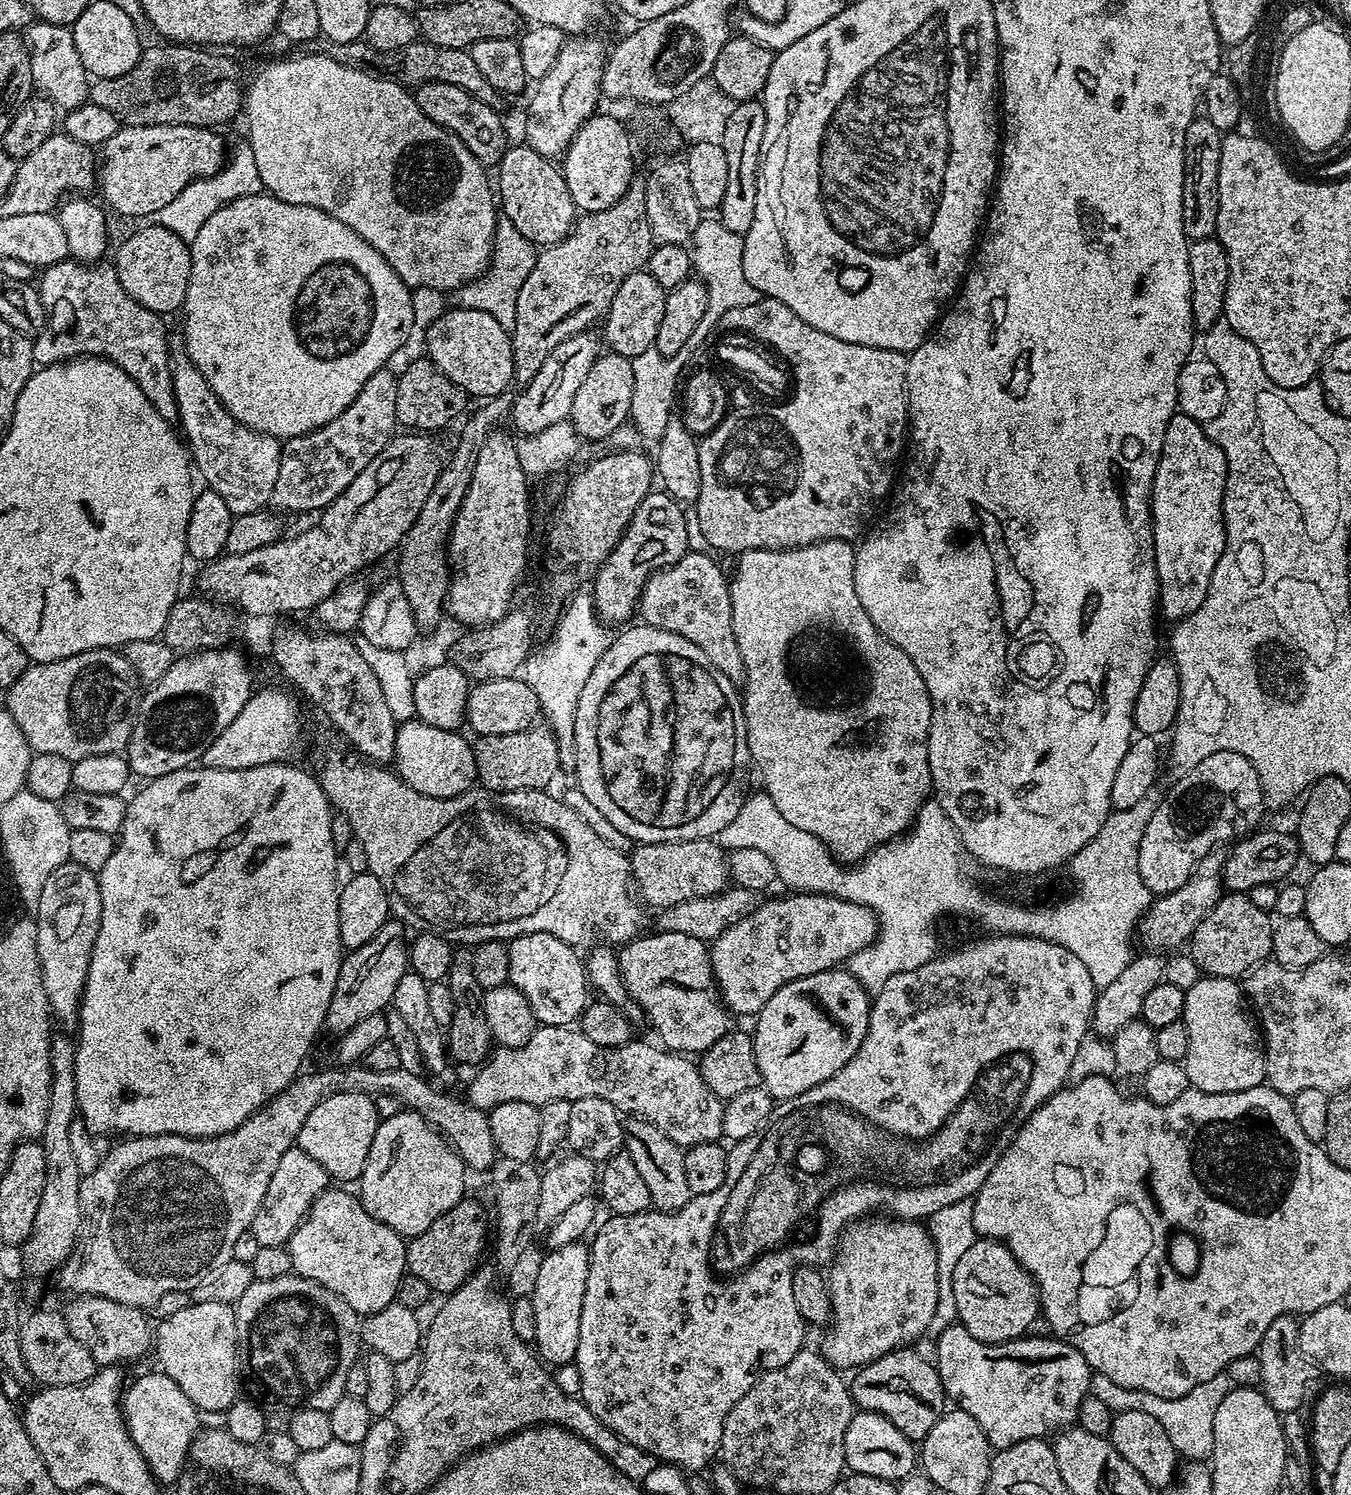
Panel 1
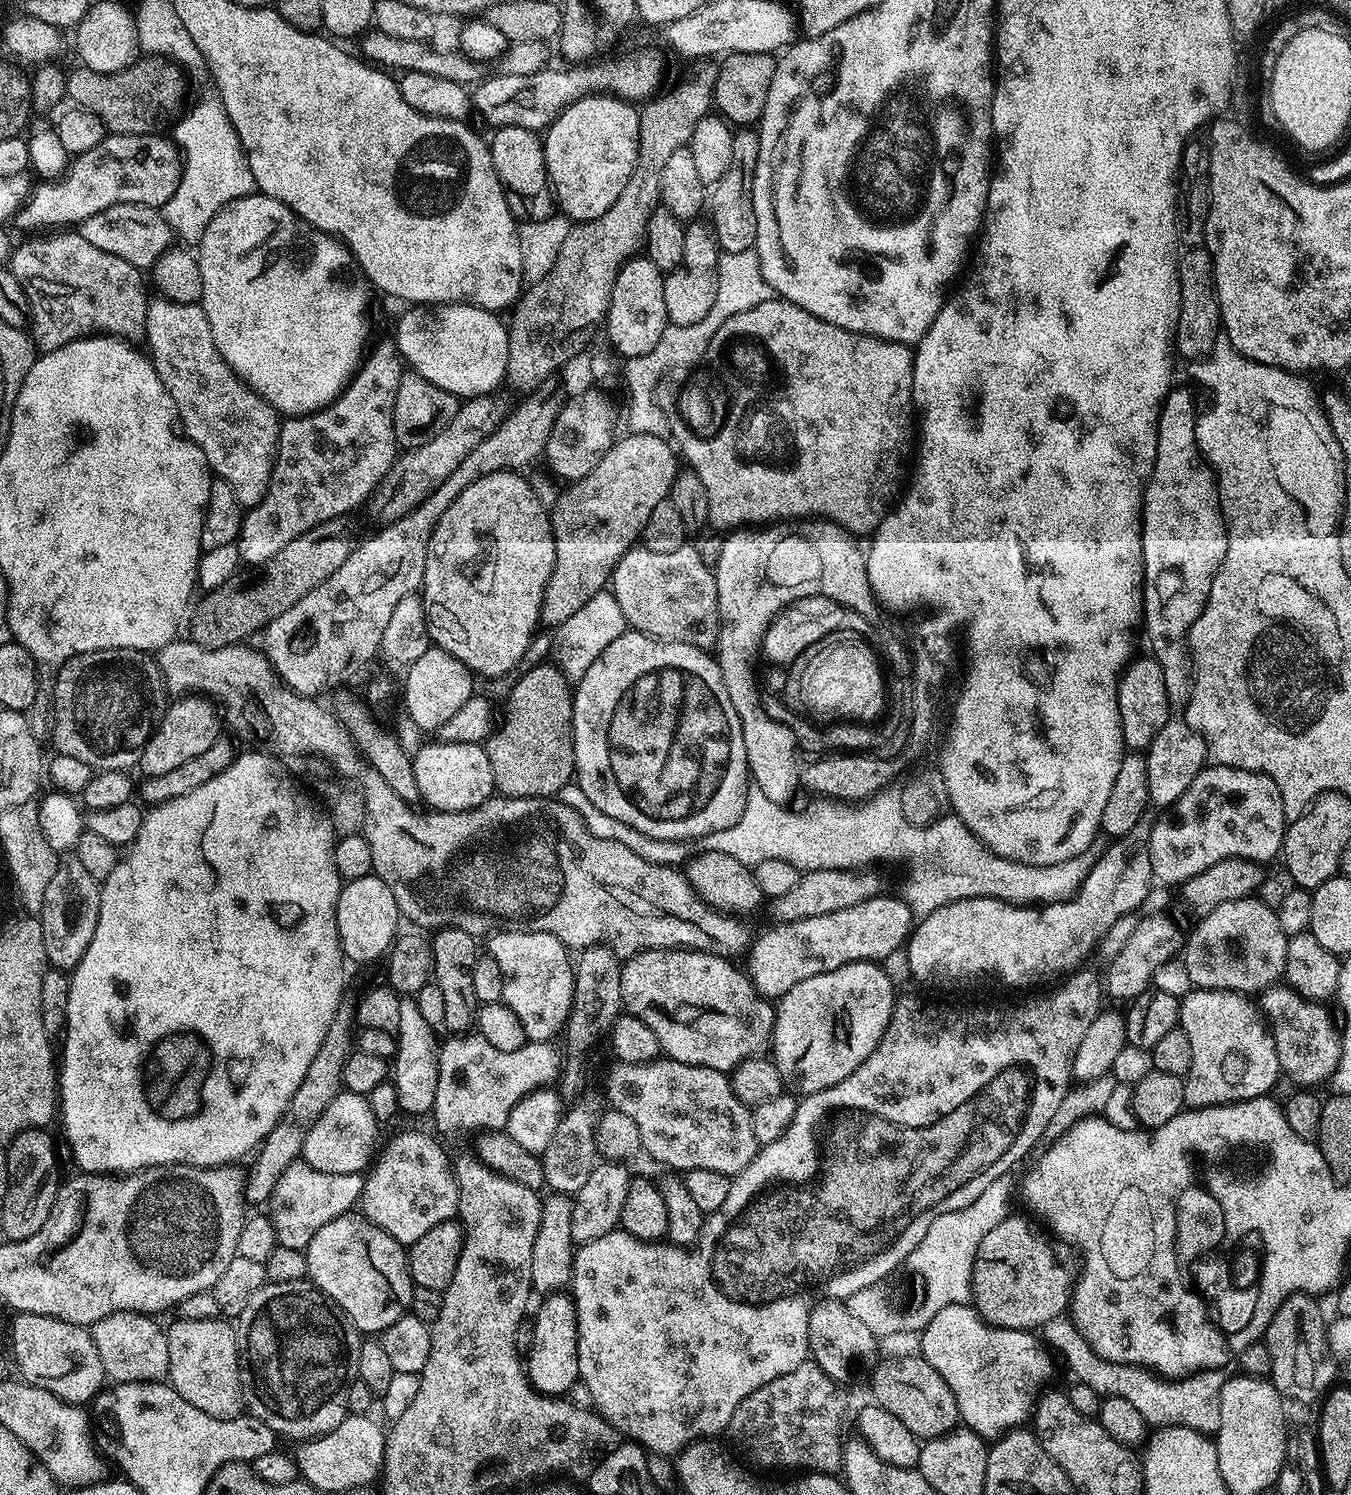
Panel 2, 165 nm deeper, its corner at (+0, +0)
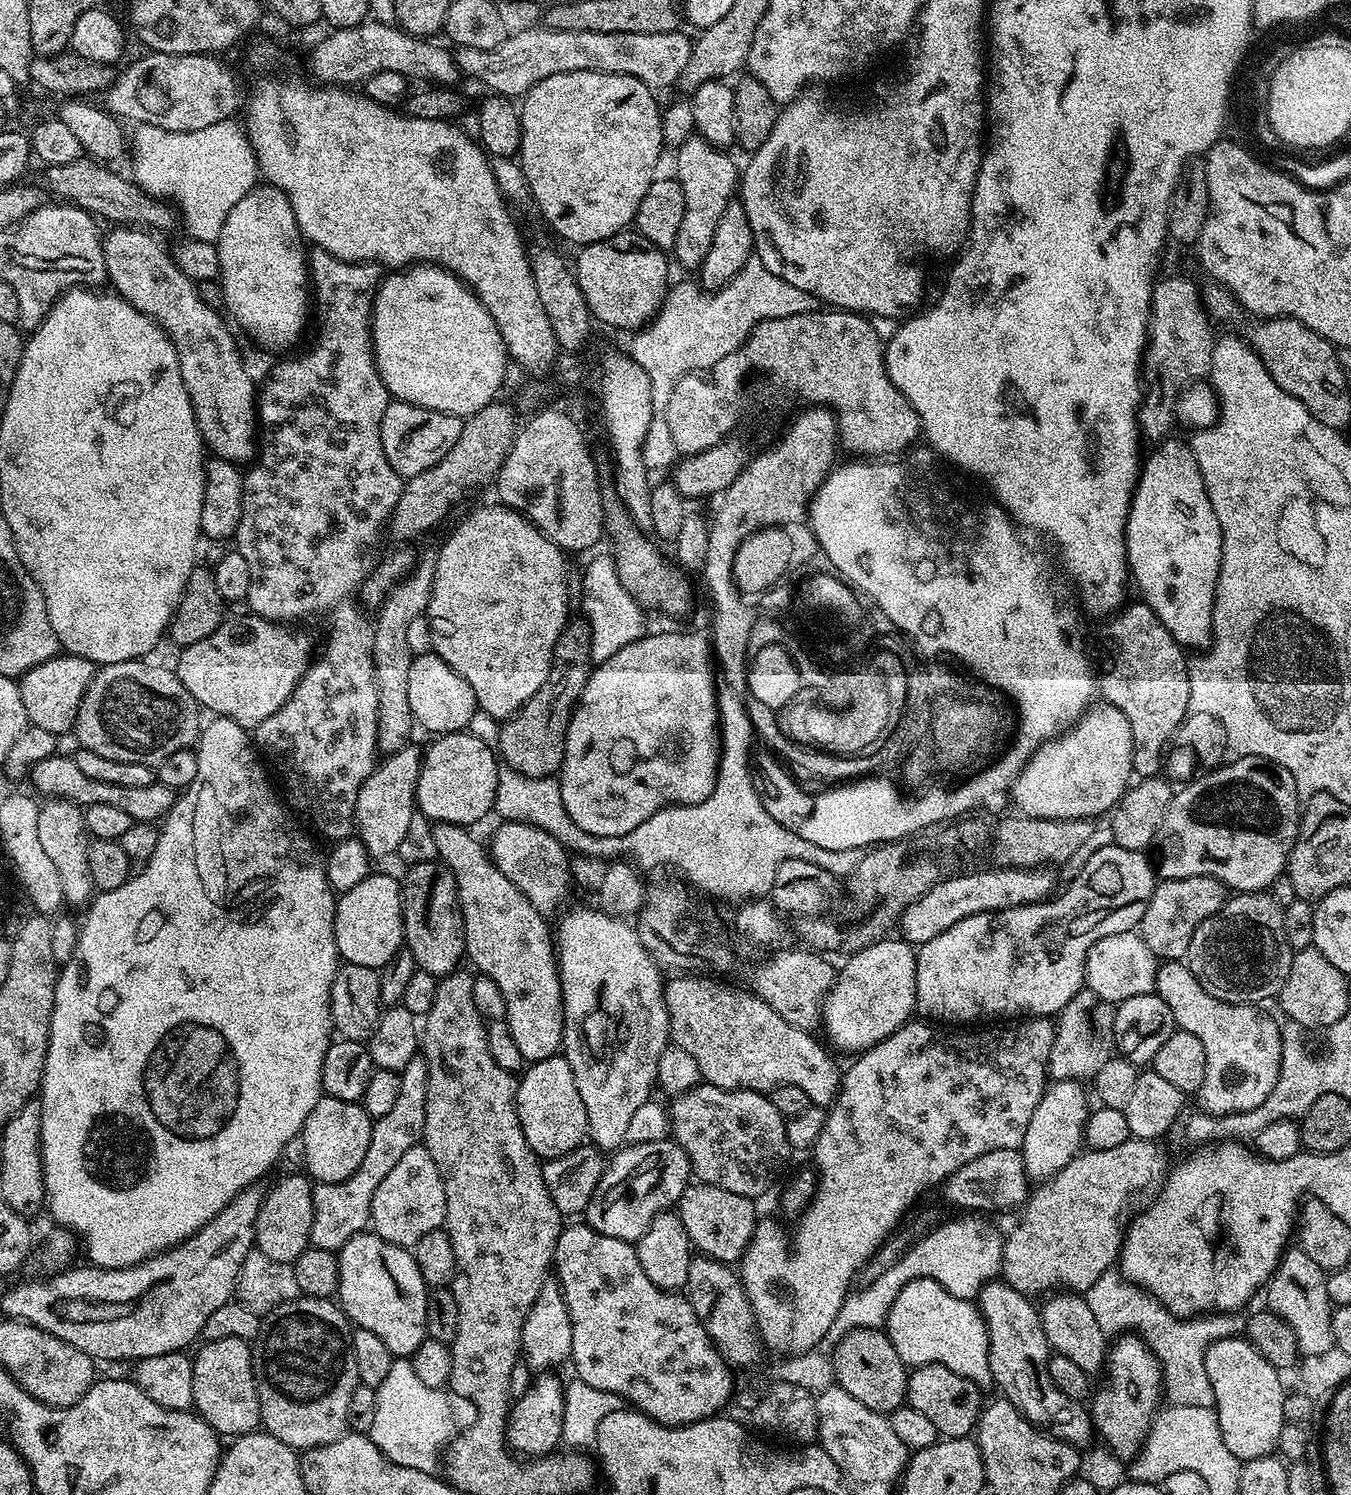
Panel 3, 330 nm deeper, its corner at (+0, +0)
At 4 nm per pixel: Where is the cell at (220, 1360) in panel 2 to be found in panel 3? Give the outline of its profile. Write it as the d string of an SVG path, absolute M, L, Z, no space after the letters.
M230 1337L201 1343L199 1348L200 1353L195 1353L192 1362L192 1381L196 1395L195 1411L214 1431L224 1438L245 1436L248 1432L257 1431L261 1427L260 1399L256 1389L256 1375L252 1369L253 1345L242 1337Z

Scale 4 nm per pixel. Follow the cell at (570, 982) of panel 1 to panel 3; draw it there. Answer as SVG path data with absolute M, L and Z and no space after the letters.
M433 823L432 840L436 843L439 859L452 871L456 879L456 893L464 915L464 950L471 967L481 976L494 978L506 998L504 1019L514 1034L514 1043L525 1062L545 1060L557 1055L564 1042L564 1003L560 989L560 966L554 943L554 932L546 917L530 904L526 894L514 886L492 861L489 849L480 845L462 824Z

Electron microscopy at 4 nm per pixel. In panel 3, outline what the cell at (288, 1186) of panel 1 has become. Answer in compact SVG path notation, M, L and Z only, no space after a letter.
M418 1054L406 1062L406 1066L400 1073L402 1087L398 1090L398 1099L395 1100L390 1114L374 1121L372 1133L370 1134L370 1150L366 1150L366 1158L362 1158L362 1166L350 1178L346 1178L337 1184L317 1183L312 1190L314 1198L314 1222L310 1226L310 1244L313 1248L330 1250L336 1252L350 1238L354 1238L360 1232L369 1227L372 1218L372 1203L374 1202L374 1190L378 1190L378 1185L382 1183L382 1178L398 1166L398 1161L402 1159L402 1154L410 1150L424 1138L424 1123L426 1122L426 1090L428 1089L428 1063L423 1055Z

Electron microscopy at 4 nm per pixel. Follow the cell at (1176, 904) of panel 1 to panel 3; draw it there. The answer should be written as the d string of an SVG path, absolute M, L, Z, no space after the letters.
M1087 988L1081 990L1066 1004L1056 1020L1054 1045L1048 1059L1048 1072L1051 1079L1088 1080L1093 1079L1098 1070L1110 1060L1114 1054L1113 1042L1113 1005L1107 1002L1095 1003L1095 996Z

